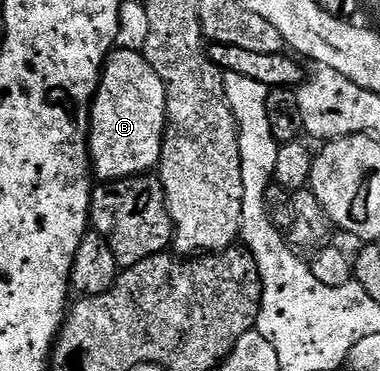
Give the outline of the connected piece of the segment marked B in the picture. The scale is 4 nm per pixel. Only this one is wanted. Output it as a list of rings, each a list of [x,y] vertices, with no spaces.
[[[113,50],[100,72],[100,84],[92,98],[88,129],[88,158],[93,176],[100,181],[135,179],[159,164],[164,128],[168,125],[168,102],[162,77],[139,50]]]

